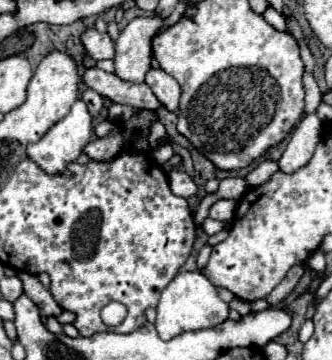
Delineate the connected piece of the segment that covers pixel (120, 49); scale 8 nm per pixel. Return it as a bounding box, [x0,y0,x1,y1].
[114,18,162,82]

